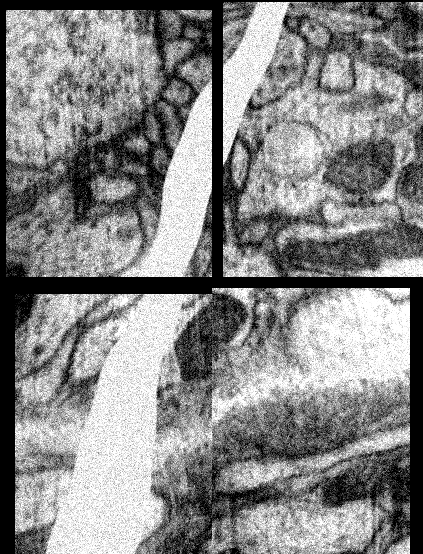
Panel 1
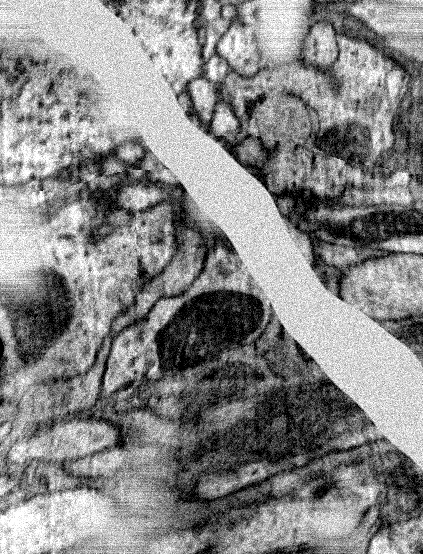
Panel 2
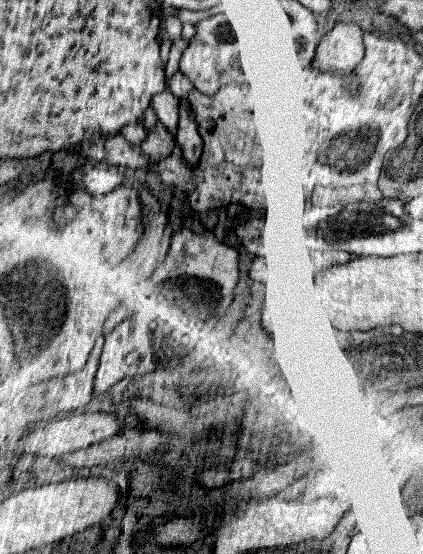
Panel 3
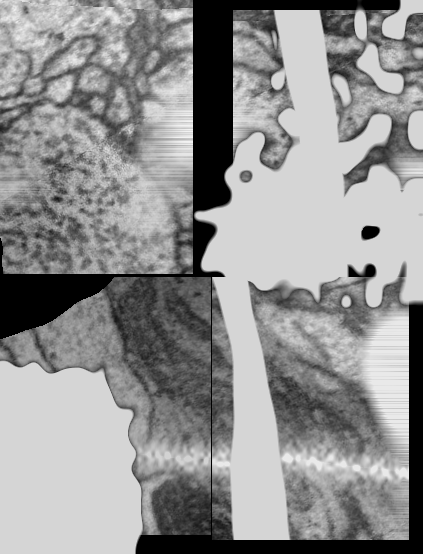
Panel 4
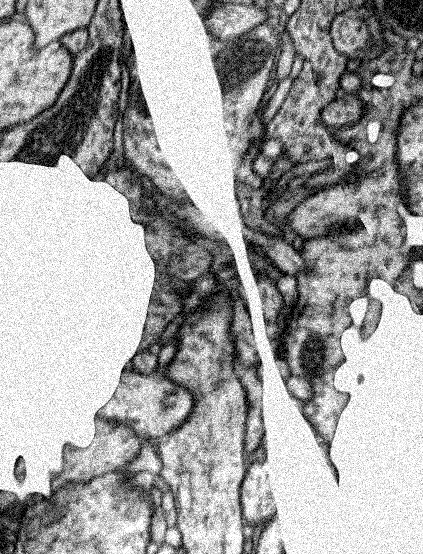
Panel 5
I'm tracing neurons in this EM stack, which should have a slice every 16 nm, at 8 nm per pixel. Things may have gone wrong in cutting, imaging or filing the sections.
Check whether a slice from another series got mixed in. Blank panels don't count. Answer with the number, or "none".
5

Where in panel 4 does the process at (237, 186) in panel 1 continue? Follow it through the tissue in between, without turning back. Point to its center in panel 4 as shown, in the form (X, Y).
(76, 55)

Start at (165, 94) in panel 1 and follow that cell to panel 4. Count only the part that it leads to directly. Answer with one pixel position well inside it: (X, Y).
(35, 84)

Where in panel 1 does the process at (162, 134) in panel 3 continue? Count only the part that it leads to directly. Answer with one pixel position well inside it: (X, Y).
(162, 161)

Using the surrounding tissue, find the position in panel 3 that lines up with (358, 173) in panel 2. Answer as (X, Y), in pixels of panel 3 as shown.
(326, 172)

